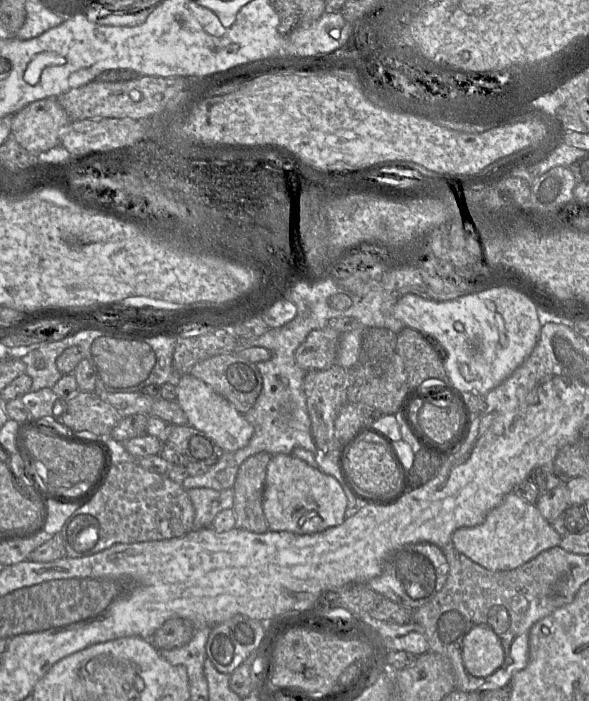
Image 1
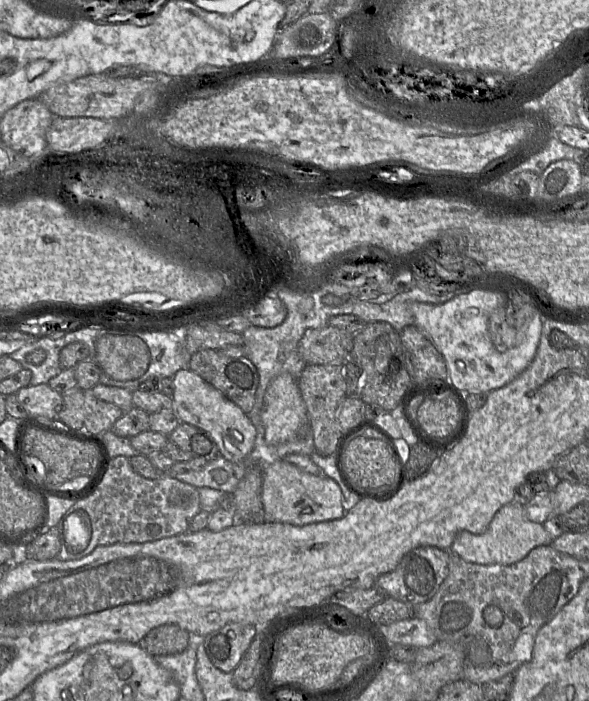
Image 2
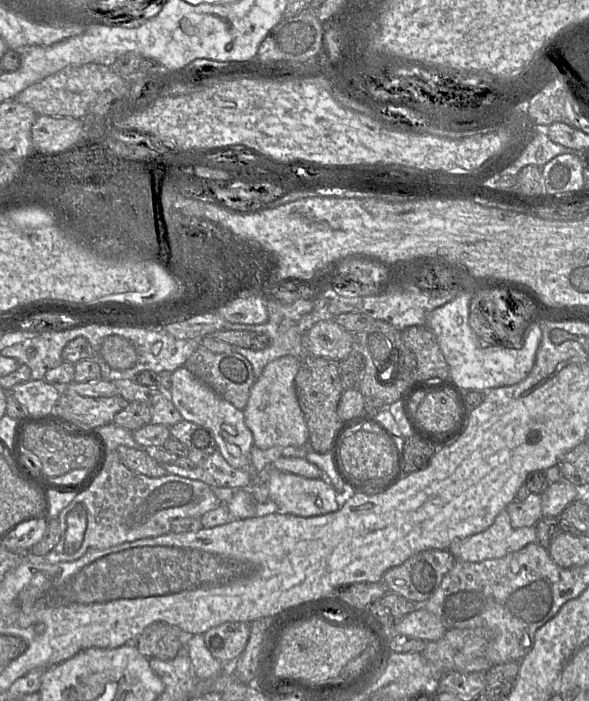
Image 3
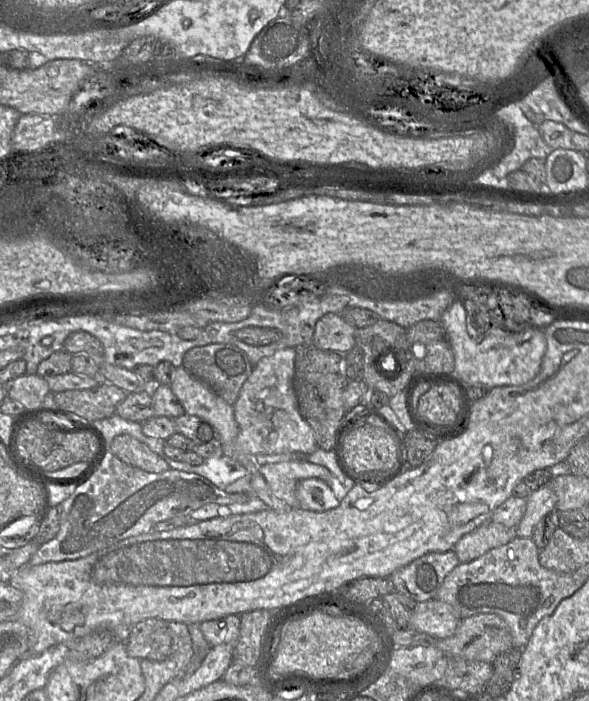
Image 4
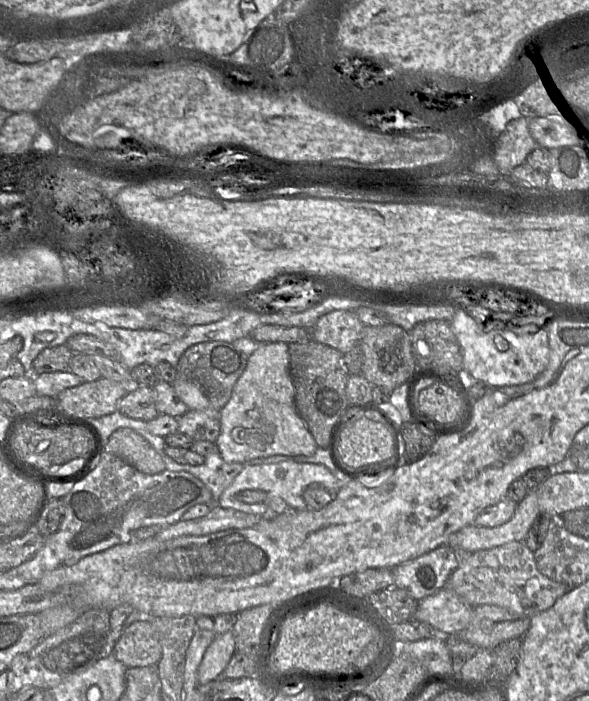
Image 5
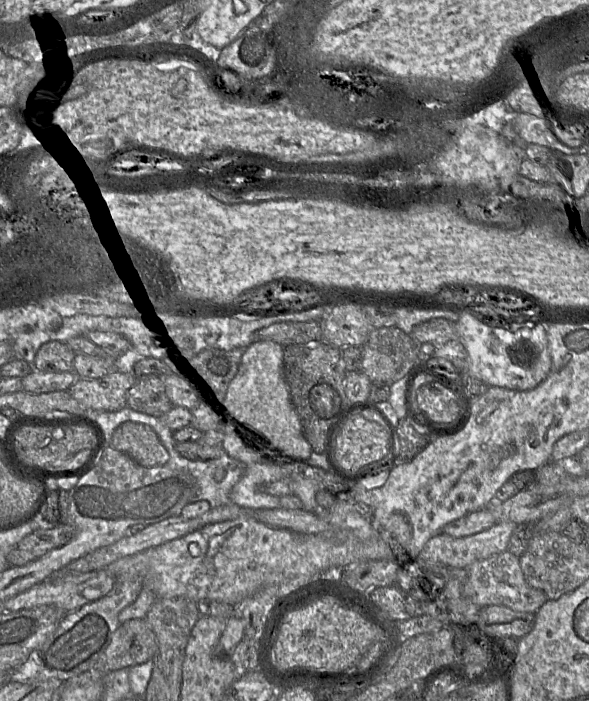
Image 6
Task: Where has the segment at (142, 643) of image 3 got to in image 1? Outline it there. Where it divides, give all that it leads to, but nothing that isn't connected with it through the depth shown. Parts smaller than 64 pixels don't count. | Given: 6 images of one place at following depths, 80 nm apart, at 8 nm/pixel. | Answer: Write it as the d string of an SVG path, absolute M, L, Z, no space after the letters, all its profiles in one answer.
M171 618L151 636L151 643L158 650L172 650L188 644L196 629L185 619Z

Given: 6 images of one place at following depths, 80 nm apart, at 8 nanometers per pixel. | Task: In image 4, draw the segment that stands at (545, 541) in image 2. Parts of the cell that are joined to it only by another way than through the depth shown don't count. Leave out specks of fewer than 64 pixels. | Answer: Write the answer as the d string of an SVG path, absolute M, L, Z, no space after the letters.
M487 522L476 530L465 534L454 545L460 562L470 562L516 538L515 529L509 529L499 523Z

